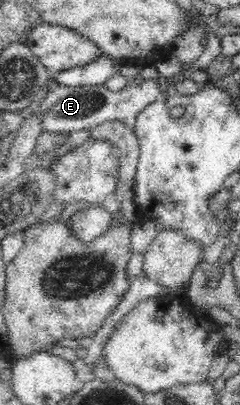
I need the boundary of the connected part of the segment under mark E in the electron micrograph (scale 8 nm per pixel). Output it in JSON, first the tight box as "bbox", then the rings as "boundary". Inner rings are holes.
{"bbox":[31,79,160,134],"boundary":[[[144,79],[139,85],[128,83],[119,91],[112,91],[106,85],[64,86],[58,84],[46,98],[31,109],[40,113],[42,132],[66,134],[82,129],[93,129],[108,121],[120,121],[132,127],[139,112],[146,105],[160,97],[158,79]]]}

